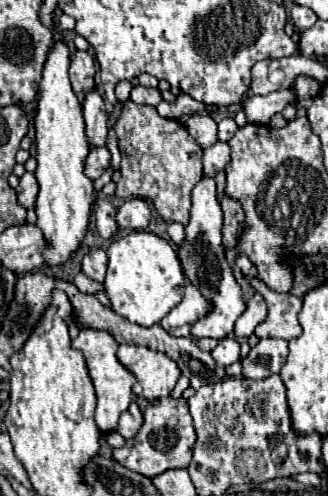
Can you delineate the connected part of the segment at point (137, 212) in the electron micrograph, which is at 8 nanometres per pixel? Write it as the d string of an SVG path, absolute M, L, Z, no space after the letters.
M129 199L125 201L119 209L117 209L117 215L115 215L115 221L121 229L145 229L147 223L149 223L149 217L151 217L151 211L149 211L149 205L147 201L143 199Z

